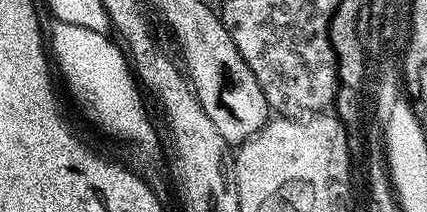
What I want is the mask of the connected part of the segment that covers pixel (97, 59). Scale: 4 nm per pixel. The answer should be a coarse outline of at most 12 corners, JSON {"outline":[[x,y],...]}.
{"outline":[[61,19],[50,51],[106,134],[163,196],[164,151],[121,44]]}

